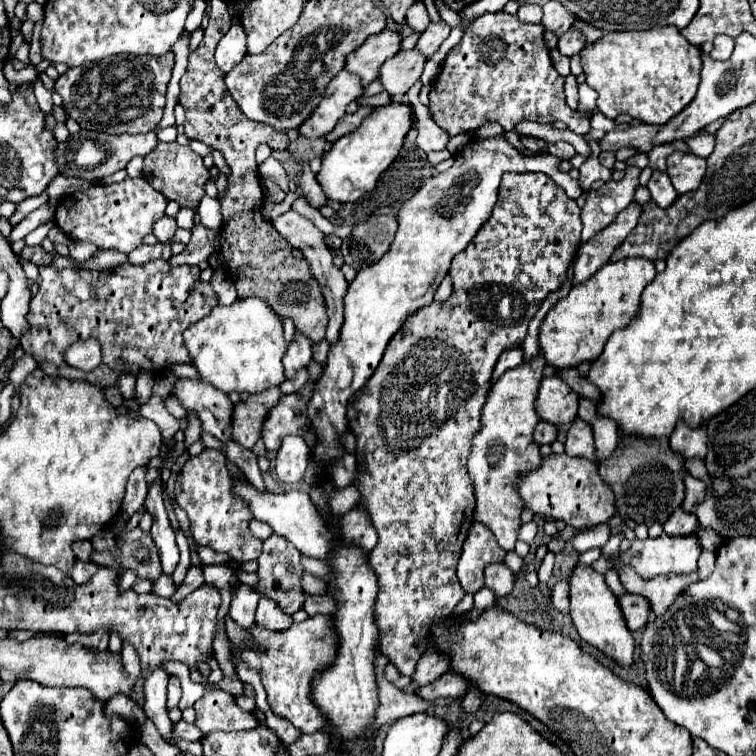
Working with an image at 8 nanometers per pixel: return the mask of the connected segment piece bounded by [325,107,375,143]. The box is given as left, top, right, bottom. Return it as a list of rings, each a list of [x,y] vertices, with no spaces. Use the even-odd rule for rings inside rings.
[[[359,107],[357,113],[353,113],[353,115],[343,115],[343,117],[339,119],[339,123],[335,125],[335,129],[333,129],[329,135],[325,135],[325,139],[327,139],[329,143],[333,143],[333,141],[337,141],[339,137],[343,137],[343,135],[355,131],[355,129],[361,125],[363,117],[371,115],[373,111],[375,111],[375,107]]]

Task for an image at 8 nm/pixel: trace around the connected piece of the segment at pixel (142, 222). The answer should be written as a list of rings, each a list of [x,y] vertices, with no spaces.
[[[127,177],[121,183],[93,185],[87,191],[77,191],[77,193],[65,197],[55,209],[55,223],[57,223],[57,227],[63,229],[63,233],[69,239],[89,241],[89,243],[97,245],[99,249],[115,249],[115,251],[131,253],[135,247],[139,247],[143,243],[143,237],[153,231],[153,225],[165,215],[165,207],[167,207],[167,199],[159,191],[155,191],[143,177],[135,177],[135,179]]]

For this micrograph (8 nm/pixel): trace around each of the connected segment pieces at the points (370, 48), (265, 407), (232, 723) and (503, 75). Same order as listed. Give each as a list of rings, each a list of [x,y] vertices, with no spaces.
[[[385,29],[373,37],[367,37],[367,41],[347,55],[345,69],[361,79],[361,85],[367,87],[371,81],[379,75],[379,65],[383,65],[385,59],[393,57],[399,51],[401,35],[397,31]]]
[[[279,387],[267,389],[263,393],[249,395],[247,401],[241,401],[233,407],[231,415],[231,439],[243,447],[253,447],[259,439],[259,429],[263,423],[263,417],[269,413],[271,407],[279,401]]]
[[[205,681],[205,695],[193,705],[197,719],[195,725],[203,731],[203,735],[211,735],[215,731],[245,731],[255,727],[253,713],[245,713],[233,701],[233,695]]]
[[[483,13],[475,21],[467,25],[463,31],[461,41],[447,53],[441,73],[437,75],[431,87],[431,117],[437,125],[441,125],[451,137],[457,133],[473,131],[485,125],[487,121],[497,121],[505,131],[511,131],[519,121],[537,121],[537,123],[553,123],[563,121],[567,127],[577,133],[589,133],[589,119],[575,115],[573,109],[567,109],[565,93],[563,93],[565,79],[555,71],[551,57],[547,57],[547,45],[543,41],[543,27],[521,23],[517,15],[499,13]]]

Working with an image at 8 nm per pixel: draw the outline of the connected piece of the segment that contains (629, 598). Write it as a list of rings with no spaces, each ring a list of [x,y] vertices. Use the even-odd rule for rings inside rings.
[[[623,595],[619,597],[619,605],[623,609],[623,615],[627,617],[627,627],[631,631],[643,629],[647,625],[649,613],[651,613],[651,603],[643,595]]]

